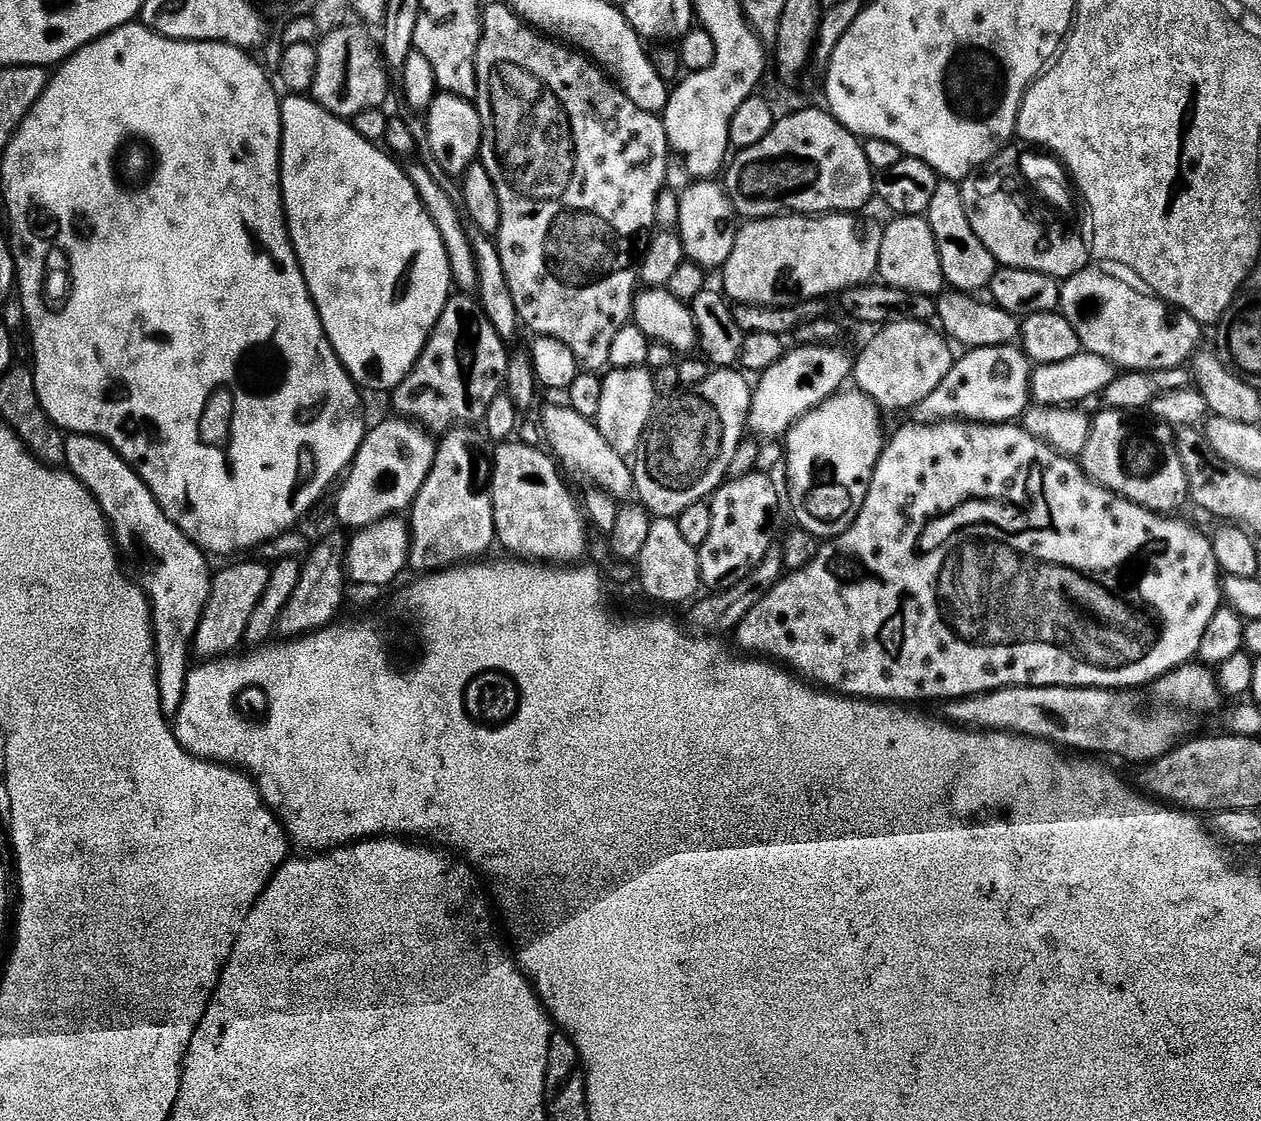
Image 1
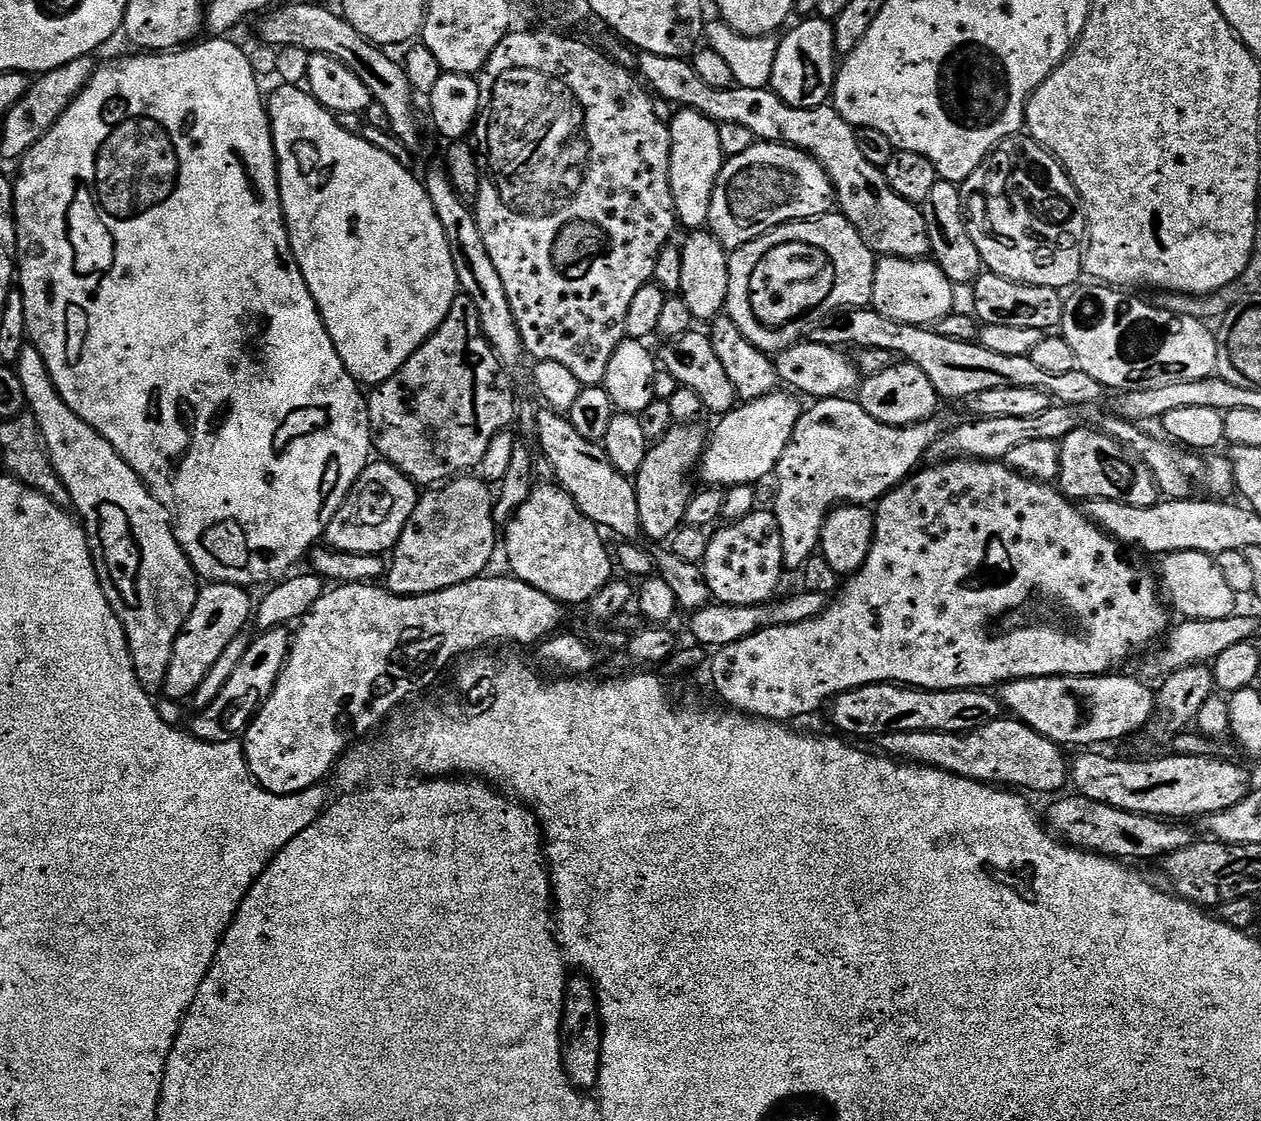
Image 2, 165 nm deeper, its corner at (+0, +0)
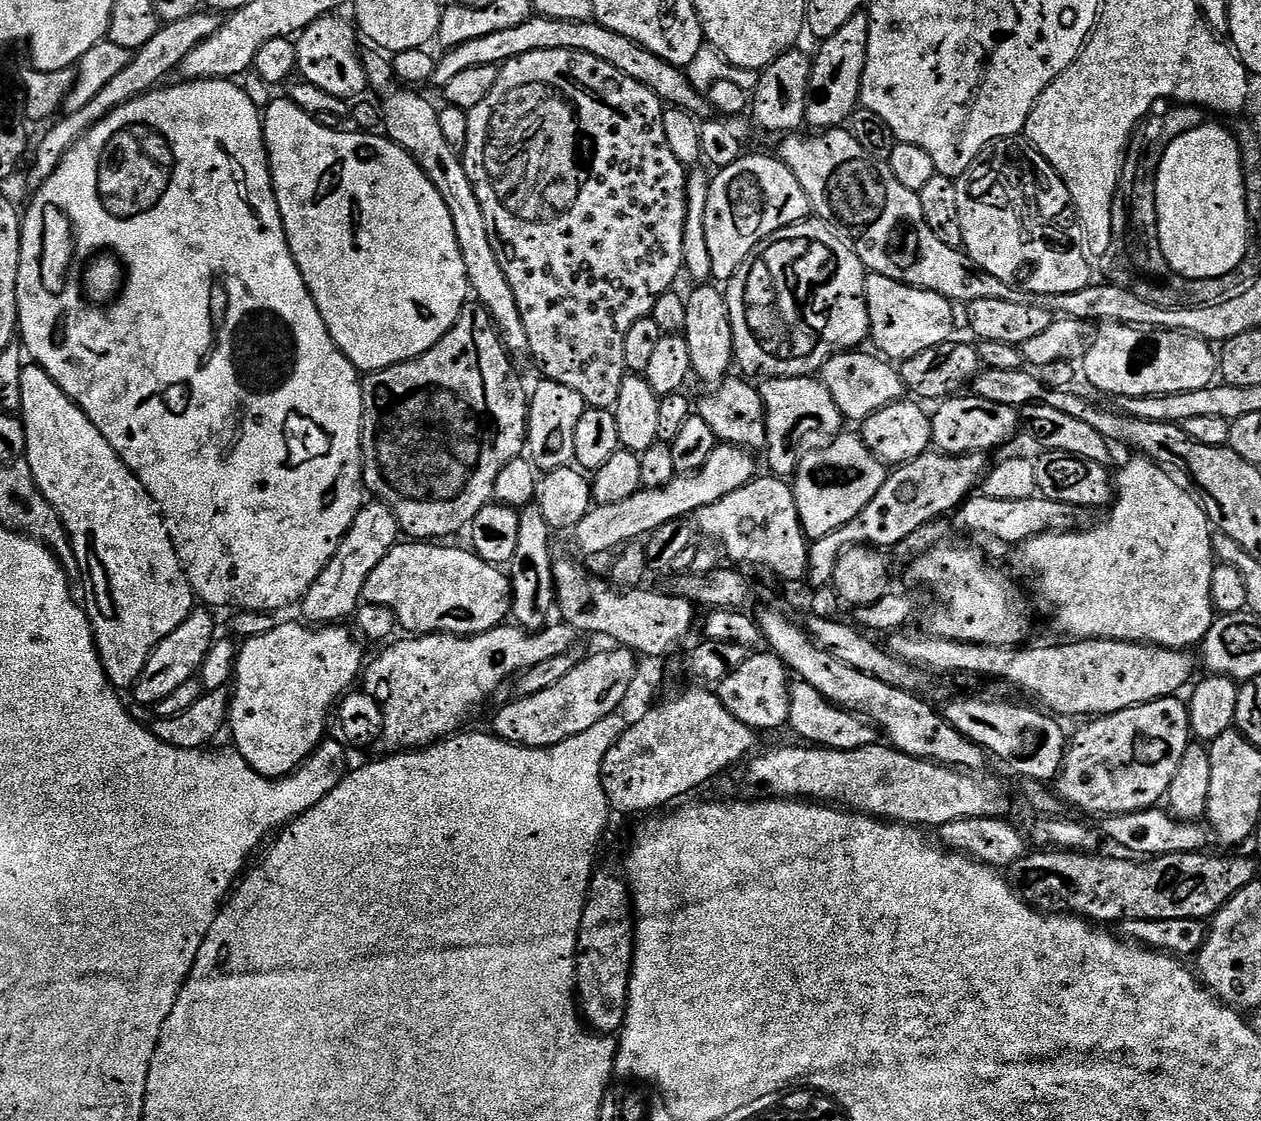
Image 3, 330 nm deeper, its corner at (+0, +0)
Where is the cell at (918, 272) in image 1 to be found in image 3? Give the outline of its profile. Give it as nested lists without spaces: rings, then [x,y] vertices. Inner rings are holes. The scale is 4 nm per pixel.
[[[875,274],[865,279],[864,285],[870,318],[870,340],[876,343],[875,351],[889,361],[910,359],[924,350],[953,339],[952,327],[956,324],[956,316],[952,313],[954,304],[942,294],[934,294],[930,290],[894,282]]]

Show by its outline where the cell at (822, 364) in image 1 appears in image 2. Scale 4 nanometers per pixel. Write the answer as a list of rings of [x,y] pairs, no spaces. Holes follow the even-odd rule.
[[[777,390],[723,413],[717,419],[720,421],[717,422],[716,429],[713,432],[711,429],[704,459],[698,465],[698,476],[705,480],[703,483],[727,490],[737,484],[756,486],[759,485],[759,480],[764,480],[767,476],[769,479],[782,458],[782,450],[786,450],[790,442],[790,434],[794,434],[794,426],[802,411],[802,405],[795,398],[797,399],[791,391]]]

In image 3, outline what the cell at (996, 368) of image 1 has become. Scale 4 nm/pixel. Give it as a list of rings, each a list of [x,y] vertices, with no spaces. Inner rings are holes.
[[[841,431],[827,441],[825,448],[803,453],[791,481],[792,493],[798,506],[800,524],[809,541],[826,538],[834,530],[846,526],[860,516],[870,498],[882,490],[889,469],[864,445],[863,435]]]

